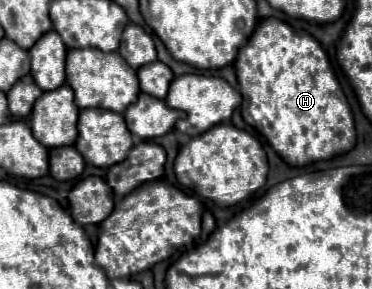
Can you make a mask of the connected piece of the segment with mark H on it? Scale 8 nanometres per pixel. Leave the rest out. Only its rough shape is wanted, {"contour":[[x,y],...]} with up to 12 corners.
{"contour":[[262,19],[234,67],[242,119],[288,165],[354,147],[324,49]]}

